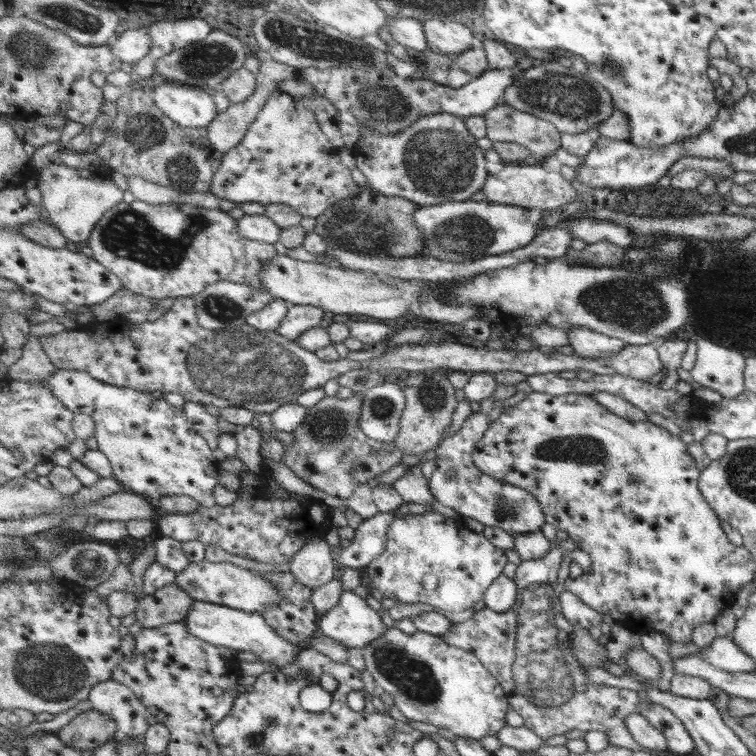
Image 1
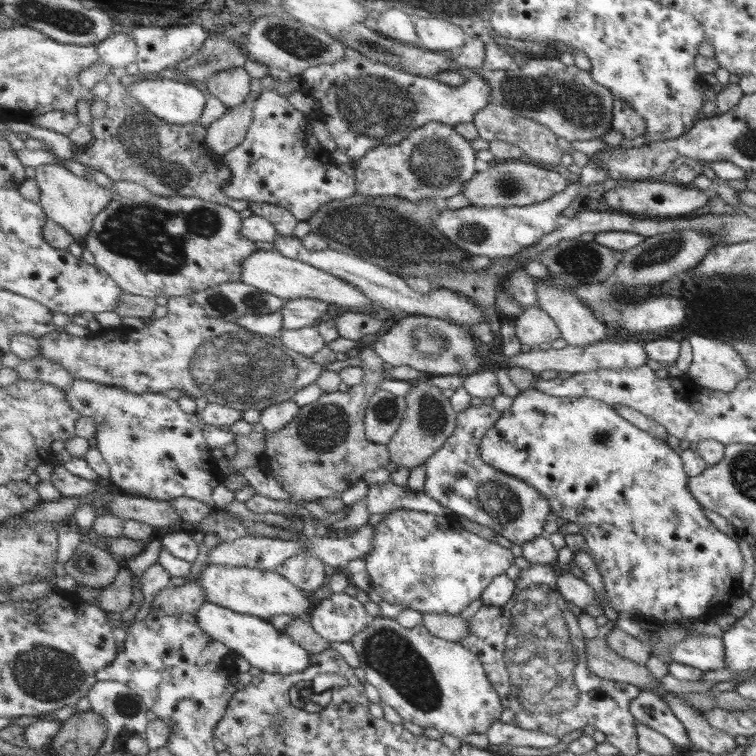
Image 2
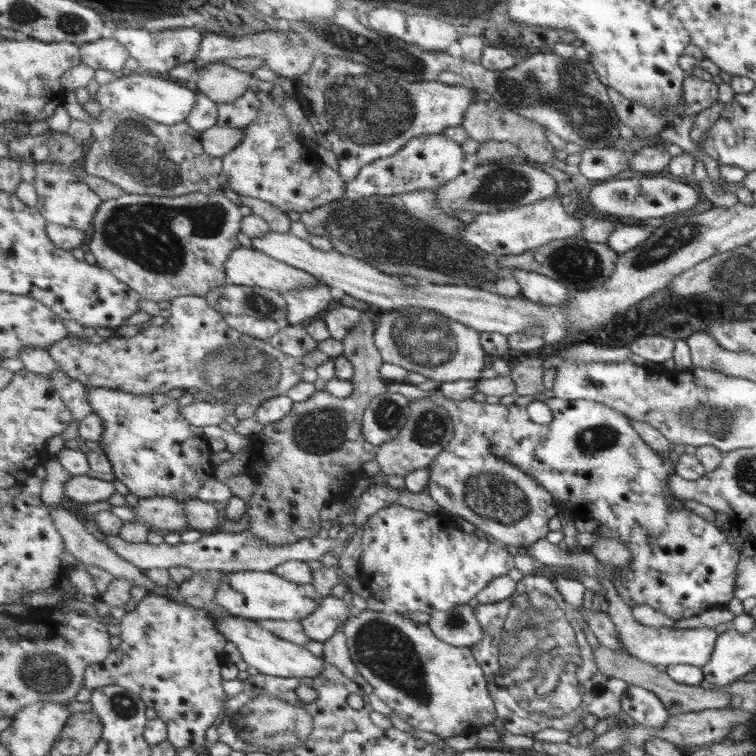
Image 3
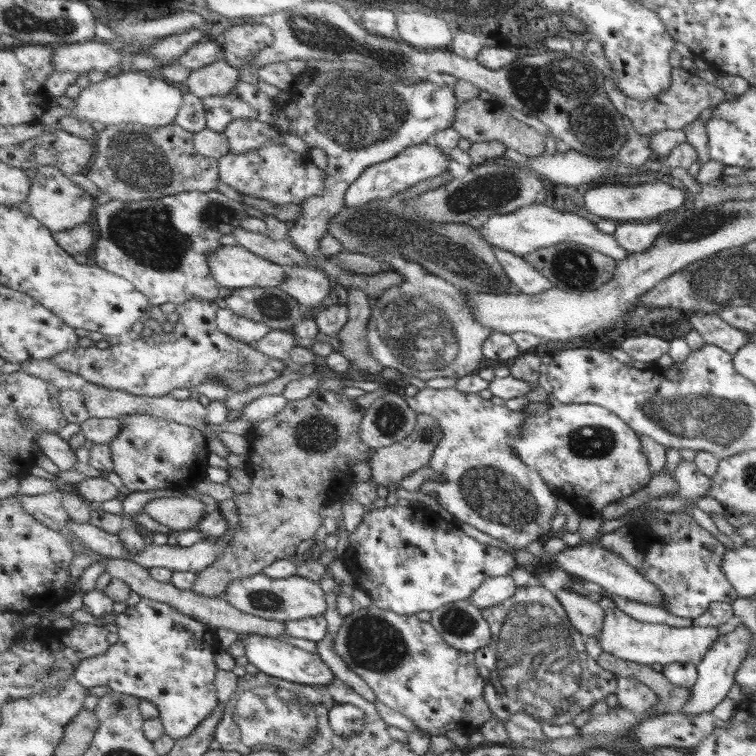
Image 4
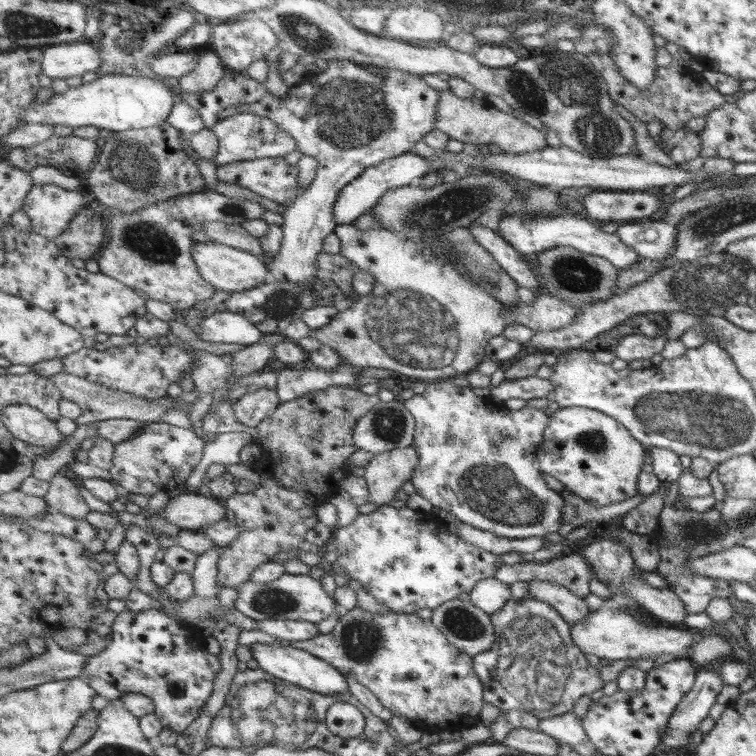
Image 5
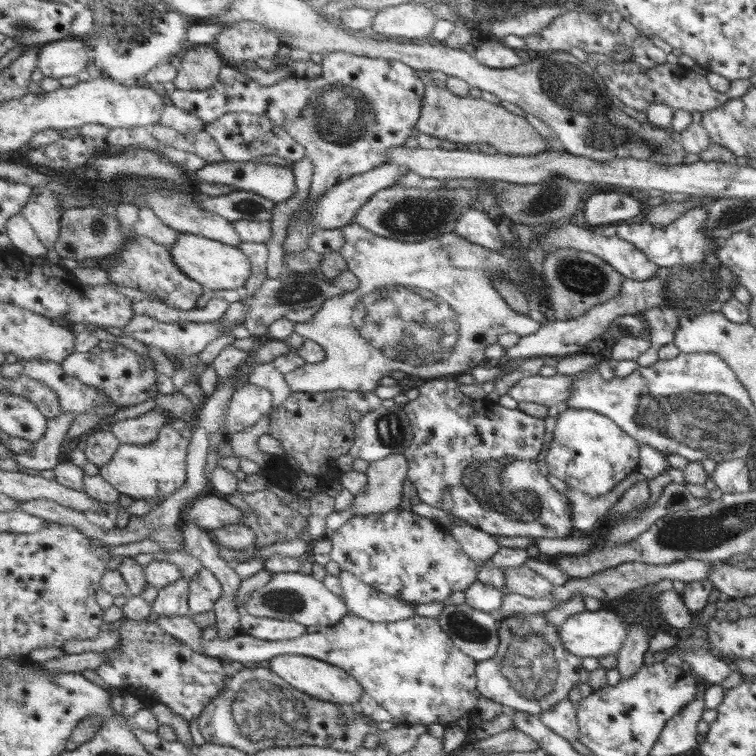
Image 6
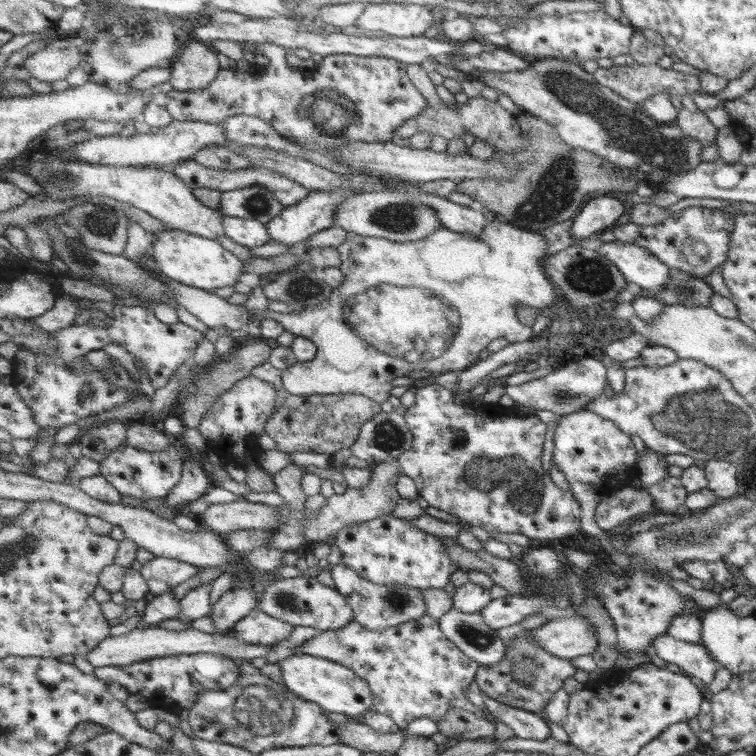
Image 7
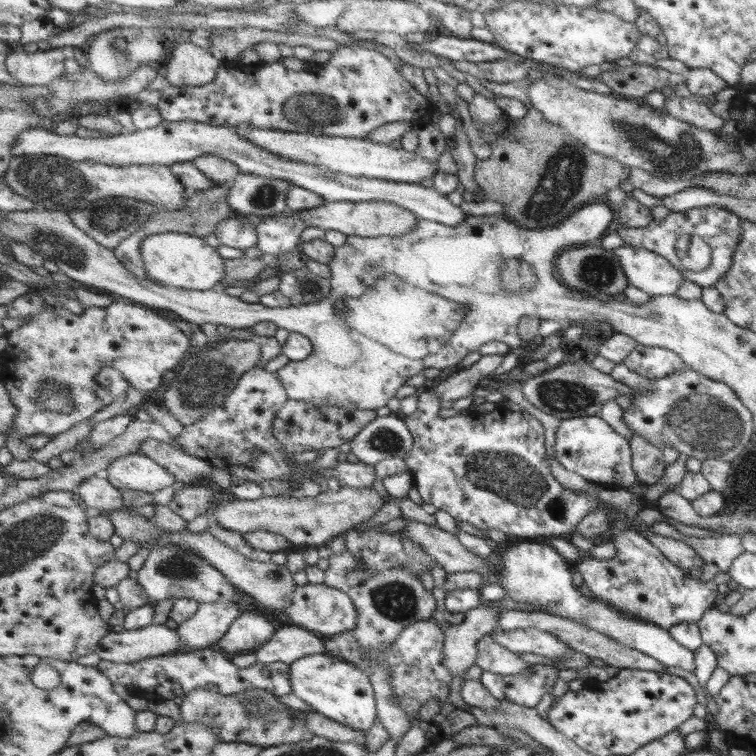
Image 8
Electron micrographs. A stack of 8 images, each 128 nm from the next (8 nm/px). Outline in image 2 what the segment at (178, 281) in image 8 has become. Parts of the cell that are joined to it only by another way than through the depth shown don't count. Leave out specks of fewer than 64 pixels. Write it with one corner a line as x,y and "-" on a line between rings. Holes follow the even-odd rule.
275,250
251,254
245,262
242,262
242,275
241,281
245,284
255,286
287,301
299,298
317,299
336,306
349,306
349,308
370,308
375,305
371,298
367,298
367,294
363,294
363,290
359,290
351,282
345,282
343,278
328,274
326,271
319,270
318,267
310,266
309,263
287,258
286,255

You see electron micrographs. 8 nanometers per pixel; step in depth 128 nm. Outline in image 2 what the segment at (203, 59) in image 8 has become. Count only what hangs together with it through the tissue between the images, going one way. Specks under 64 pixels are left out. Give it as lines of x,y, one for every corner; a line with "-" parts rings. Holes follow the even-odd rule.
243,67
231,68
207,79
206,86
225,106
235,107
243,104
249,96
251,76

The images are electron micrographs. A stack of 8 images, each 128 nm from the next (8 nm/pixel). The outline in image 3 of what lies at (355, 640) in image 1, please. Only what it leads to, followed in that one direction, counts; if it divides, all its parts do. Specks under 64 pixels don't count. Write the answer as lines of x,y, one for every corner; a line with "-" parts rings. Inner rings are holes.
325,597
322,606
309,617
300,622
303,631
313,641
324,644
329,642
338,630
346,626
353,617
349,609
345,608
341,598

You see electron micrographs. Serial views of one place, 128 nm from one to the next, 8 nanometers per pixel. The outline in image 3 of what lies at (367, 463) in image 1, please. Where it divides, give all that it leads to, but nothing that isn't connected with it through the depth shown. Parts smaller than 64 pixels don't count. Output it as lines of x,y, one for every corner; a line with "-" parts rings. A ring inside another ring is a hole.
368,308
362,310
361,321
349,331
342,340
345,350
342,354
350,359
355,368
352,380
355,392
348,398
336,398
325,390
315,391
314,397
306,402
297,402
283,420
263,426
260,433
252,435
252,454
255,460
249,461
248,473
257,481
256,491
250,502
246,505
249,515
248,530
253,532
259,540
267,542
269,546
281,544
295,544
299,540
313,538
324,531
321,529
322,510
333,501
344,501
351,493
352,488
363,479
363,464
377,460
379,447
371,444
363,434
363,417
371,407
371,402
381,394
387,394
388,382
381,378
381,366
384,360
379,352
373,336
377,321
374,318
377,311

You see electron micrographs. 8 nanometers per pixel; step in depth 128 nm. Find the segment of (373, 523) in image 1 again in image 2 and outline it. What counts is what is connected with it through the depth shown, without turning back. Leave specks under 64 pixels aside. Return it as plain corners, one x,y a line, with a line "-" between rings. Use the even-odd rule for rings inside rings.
365,524
357,528
351,535
337,538
336,536
324,536
319,533
311,537
300,535
298,541
281,540
281,538
267,538
263,535
247,535
246,537
237,537
237,539
221,541
208,552
208,564
217,564
217,566
247,566
259,570
275,571
285,560
293,558
295,554
301,552
313,552
317,558
321,558
325,564
333,568
345,569
349,561
355,558
365,558
367,553
373,549
373,531
375,526

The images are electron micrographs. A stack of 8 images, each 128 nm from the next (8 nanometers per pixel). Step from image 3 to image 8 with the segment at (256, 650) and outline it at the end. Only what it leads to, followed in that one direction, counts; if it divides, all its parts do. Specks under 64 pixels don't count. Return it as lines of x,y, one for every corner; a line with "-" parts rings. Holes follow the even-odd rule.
324,653
301,658
291,665
293,693
323,716
367,733
378,720
378,703
370,676
357,666

